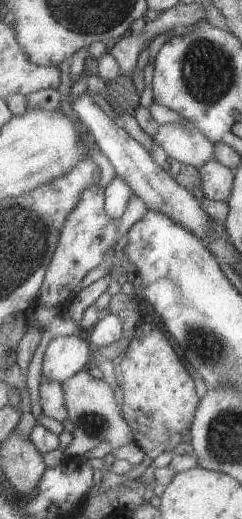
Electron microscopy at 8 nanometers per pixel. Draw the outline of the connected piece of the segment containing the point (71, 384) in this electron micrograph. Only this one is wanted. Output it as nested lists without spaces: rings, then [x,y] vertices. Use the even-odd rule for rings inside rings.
[[[86,368],[77,371],[60,385],[67,416],[73,429],[71,443],[61,449],[64,458],[84,458],[88,453],[96,453],[96,449],[101,448],[103,452],[108,449],[118,449],[133,442],[131,429],[123,420],[121,409],[114,400],[114,392],[102,378],[92,377]]]

